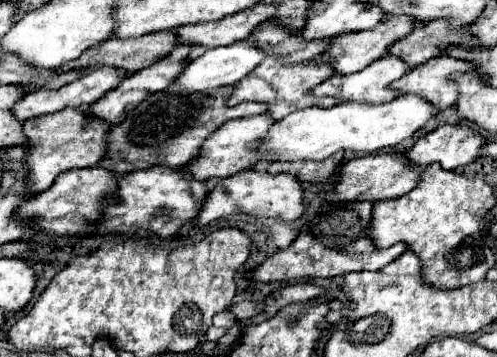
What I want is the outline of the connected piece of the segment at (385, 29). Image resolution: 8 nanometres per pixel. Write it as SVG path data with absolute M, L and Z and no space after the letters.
M390 16L382 24L378 24L378 28L362 30L362 32L348 32L348 34L336 36L334 38L334 48L330 48L330 52L326 52L326 56L318 56L318 60L330 60L330 64L334 64L334 68L338 68L336 74L358 72L358 70L366 68L372 60L378 60L380 56L386 56L386 50L394 42L402 40L404 36L408 36L418 26L422 26L422 22L412 20L412 16Z

